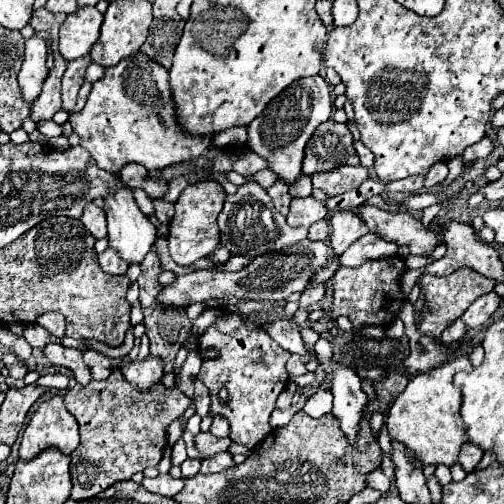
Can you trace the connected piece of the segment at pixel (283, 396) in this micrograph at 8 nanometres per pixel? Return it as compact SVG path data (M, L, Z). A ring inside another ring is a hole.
M289 382L286 385L285 390L282 391L282 393L278 396L276 401L276 408L286 409L290 406L293 394L295 393L297 388L296 384L294 383L294 389L288 389L288 385L290 385L290 383L294 383L294 382Z

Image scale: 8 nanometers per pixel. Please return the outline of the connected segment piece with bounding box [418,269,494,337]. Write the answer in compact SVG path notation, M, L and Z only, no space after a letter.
M458 269L446 277L436 277L436 275L424 273L418 281L418 287L420 287L420 293L424 295L424 299L432 307L432 313L426 315L422 321L418 321L418 329L422 333L432 335L432 337L440 337L440 333L450 323L454 323L456 319L462 317L462 313L474 303L474 299L478 299L478 297L482 297L494 289L494 281L490 281L488 277L484 277L472 269Z

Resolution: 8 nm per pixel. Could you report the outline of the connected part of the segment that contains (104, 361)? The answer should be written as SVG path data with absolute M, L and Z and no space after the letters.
M86 349L86 351L84 351L84 361L86 361L86 365L90 367L94 379L106 379L108 373L110 373L110 367L120 367L122 359L124 359L124 357L118 357L118 359L104 357L102 353L92 351L92 349Z

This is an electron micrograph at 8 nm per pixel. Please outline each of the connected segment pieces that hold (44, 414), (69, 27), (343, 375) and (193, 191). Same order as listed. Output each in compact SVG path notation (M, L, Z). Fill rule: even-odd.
M54 393L48 401L40 403L40 407L34 411L34 415L32 415L24 435L22 435L20 459L32 459L34 455L38 455L46 447L58 447L62 453L70 455L78 447L78 443L80 443L80 437L78 437L76 417L66 409L62 393Z
M80 7L70 13L60 27L60 53L66 61L80 59L90 53L92 45L100 39L104 15L96 7Z
M332 361L330 367L334 369L334 381L332 381L334 409L332 413L336 413L342 431L354 441L360 415L362 415L362 409L368 397L362 391L362 379L356 375L354 369L346 367L342 361Z
M215 180L197 182L188 185L182 195L176 201L176 213L170 221L168 227L168 247L170 247L170 257L178 265L192 265L202 257L208 257L216 251L220 243L220 229L216 225L216 217L222 211L226 199L224 187Z

